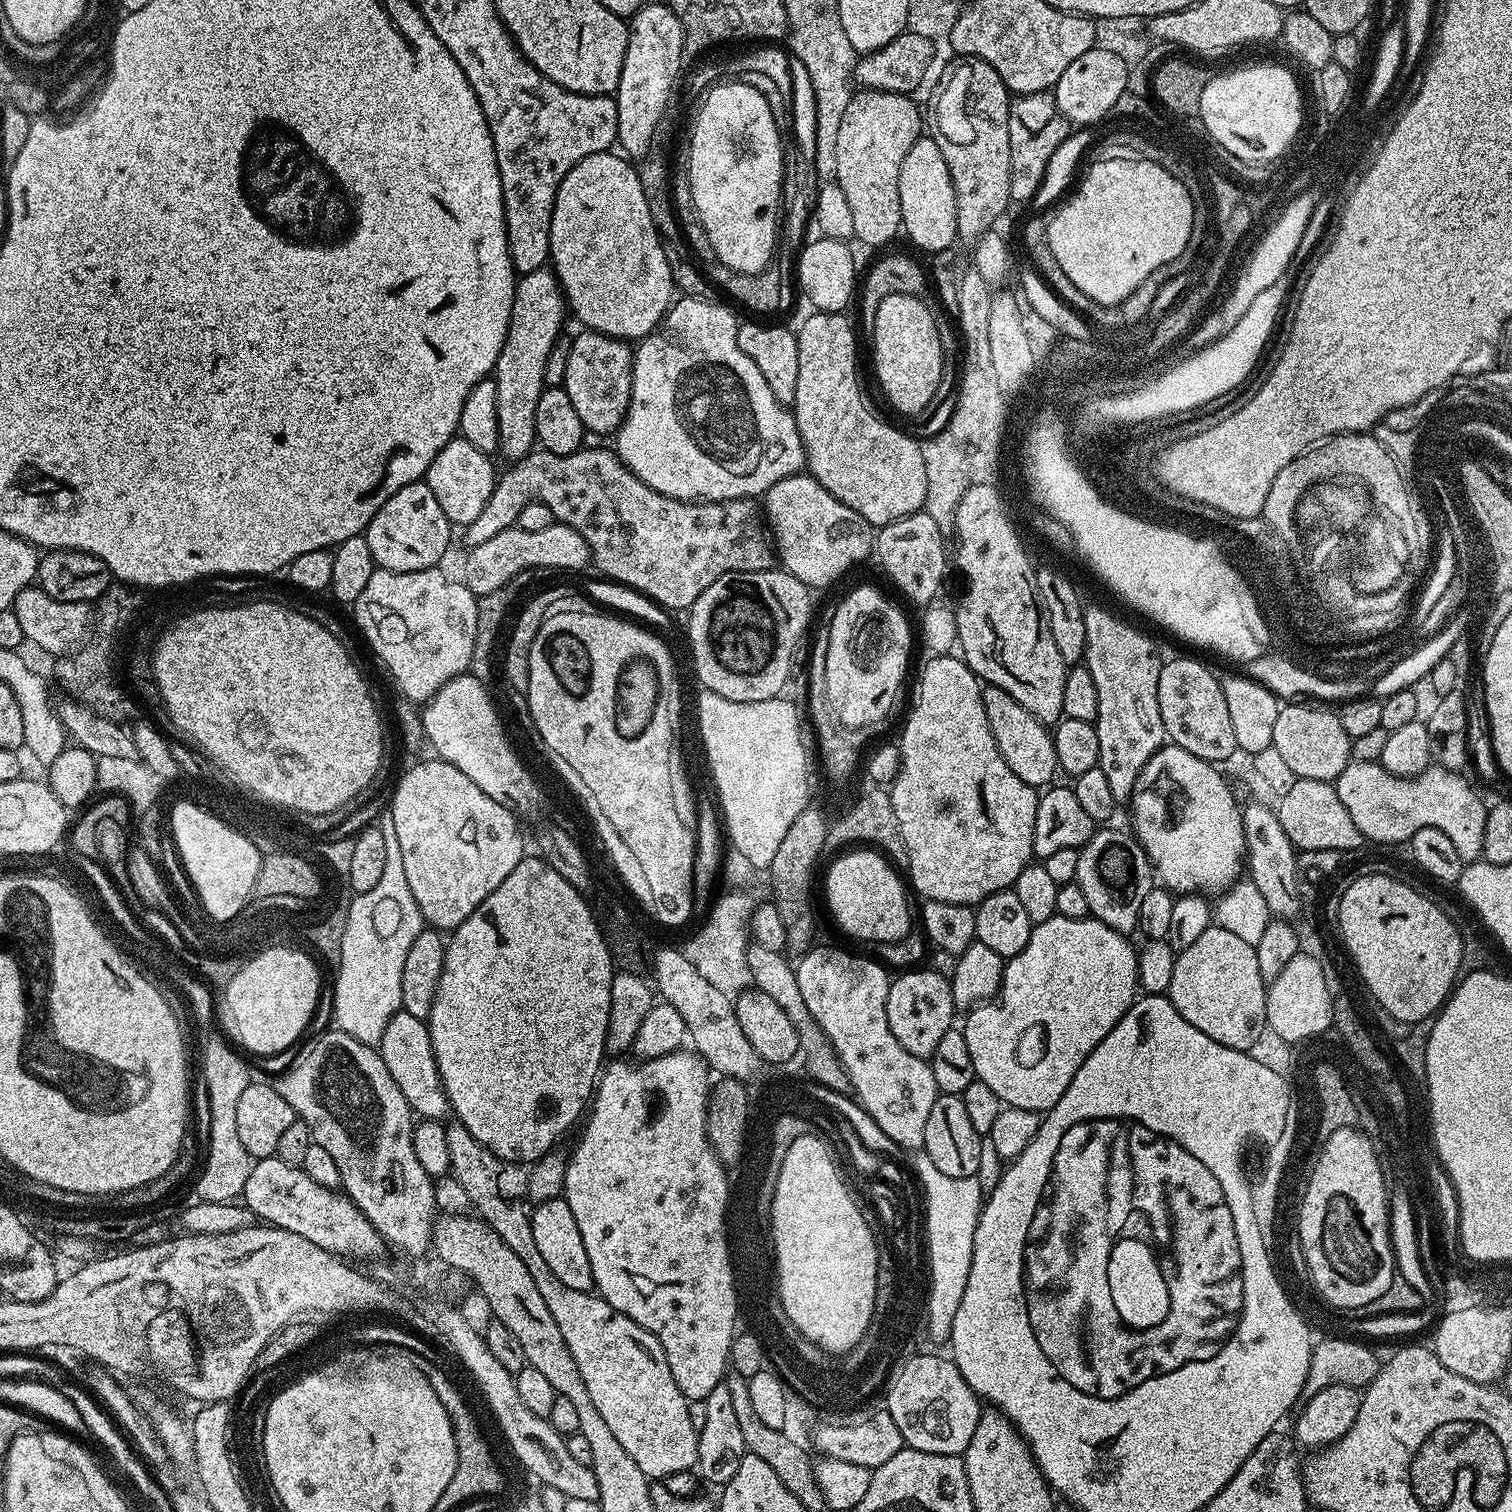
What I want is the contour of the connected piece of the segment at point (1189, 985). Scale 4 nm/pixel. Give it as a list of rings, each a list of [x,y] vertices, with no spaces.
[[[1209,926],[1190,946],[1179,949],[1172,962],[1168,1001],[1206,1038],[1214,1038],[1227,1048],[1248,1052],[1254,1046],[1268,1019],[1268,993],[1262,974],[1258,974],[1258,954],[1253,944],[1219,926]]]

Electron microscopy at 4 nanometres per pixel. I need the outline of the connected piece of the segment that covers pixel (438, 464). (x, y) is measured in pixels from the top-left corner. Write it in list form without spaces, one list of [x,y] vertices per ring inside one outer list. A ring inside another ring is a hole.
[[[454,438],[430,462],[426,483],[434,490],[434,498],[438,498],[438,506],[442,506],[442,514],[453,526],[466,526],[486,510],[486,502],[490,502],[492,491],[496,489],[498,468],[492,465],[493,457],[487,452],[478,450],[468,440]]]

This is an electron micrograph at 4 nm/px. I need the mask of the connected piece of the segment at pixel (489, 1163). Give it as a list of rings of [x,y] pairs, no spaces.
[[[459,1122],[449,1123],[444,1133],[452,1163],[450,1175],[466,1189],[475,1215],[492,1227],[530,1270],[573,1355],[582,1382],[586,1382],[586,1391],[626,1454],[638,1462],[642,1474],[656,1482],[670,1474],[692,1472],[698,1458],[698,1433],[690,1426],[689,1400],[678,1390],[658,1338],[638,1326],[638,1322],[626,1318],[626,1314],[614,1310],[600,1295],[570,1290],[570,1286],[562,1286],[554,1278],[550,1266],[542,1262],[538,1242],[534,1242],[530,1208],[526,1203],[530,1172],[523,1163],[498,1158]]]

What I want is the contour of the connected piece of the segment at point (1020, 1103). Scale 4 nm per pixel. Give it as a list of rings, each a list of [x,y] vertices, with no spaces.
[[[1055,915],[1046,922],[1033,927],[1030,942],[1026,942],[1026,950],[1007,957],[998,998],[993,998],[988,1003],[971,1009],[967,1013],[968,1021],[962,1024],[966,1046],[970,1050],[970,1062],[974,1062],[976,1079],[986,1082],[986,1086],[990,1086],[990,1090],[994,1090],[994,1094],[998,1094],[1001,1105],[1046,1114],[1056,1105],[1058,1098],[1062,1098],[1062,1094],[1066,1094],[1066,1086],[1070,1086],[1070,1082],[1074,1082],[1074,1074],[1078,1074],[1082,1062],[1086,1062],[1086,1058],[1095,1050],[1098,1042],[1102,1042],[1102,1038],[1106,1038],[1106,1034],[1110,1034],[1110,1030],[1114,1030],[1114,1026],[1118,1026],[1118,1022],[1128,1013],[1128,1007],[1137,999],[1140,961],[1137,949],[1135,947],[1132,949],[1132,944],[1128,940],[1131,939],[1125,933],[1106,926],[1098,919],[1083,920],[1082,918],[1062,918]]]

